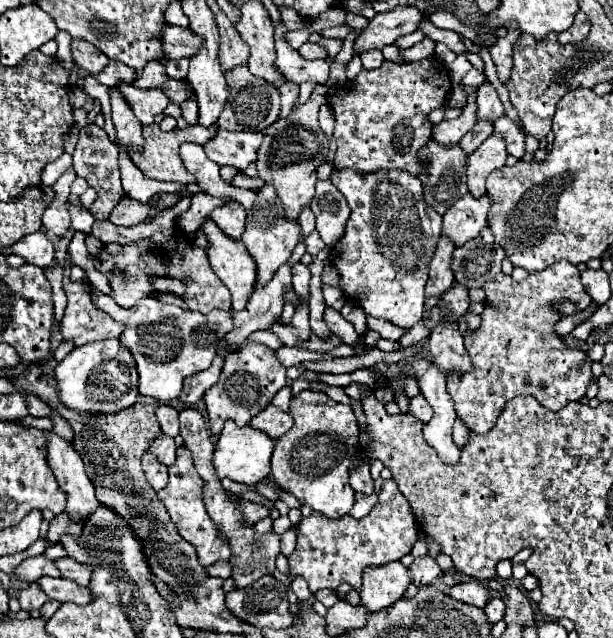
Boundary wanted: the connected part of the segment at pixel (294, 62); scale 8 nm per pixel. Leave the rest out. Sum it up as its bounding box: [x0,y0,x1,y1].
[274,22,328,84]

